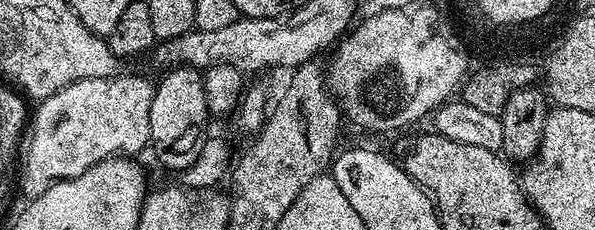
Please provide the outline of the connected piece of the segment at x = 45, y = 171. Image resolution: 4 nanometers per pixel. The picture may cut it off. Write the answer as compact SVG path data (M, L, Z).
M119 73L113 78L85 78L79 82L73 82L65 86L60 92L56 92L52 96L41 99L37 103L38 111L33 111L32 121L28 126L28 141L24 146L24 154L26 150L26 163L22 166L22 190L26 193L27 199L40 196L46 191L53 182L63 182L69 178L80 176L84 172L88 172L88 168L92 168L97 162L102 162L106 158L112 158L118 155L134 156L137 150L147 149L150 140L150 113L152 112L152 96L154 95L155 83L149 82L146 78L141 78L138 74Z

